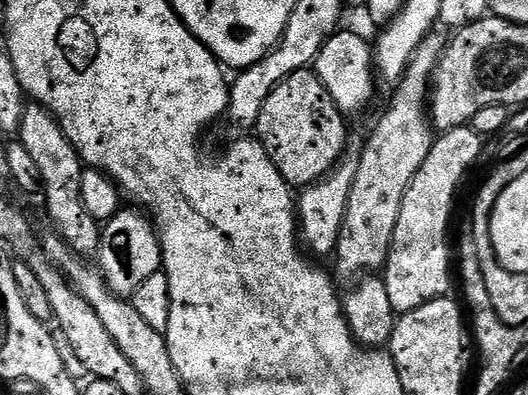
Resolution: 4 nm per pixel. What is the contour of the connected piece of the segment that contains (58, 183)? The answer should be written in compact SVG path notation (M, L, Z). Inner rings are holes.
M28 103L25 104L24 114L21 115L18 139L22 147L30 151L30 156L34 158L34 164L38 167L44 209L56 228L53 229L55 236L81 255L95 254L100 248L102 225L92 218L90 211L86 211L80 190L82 162L70 139L66 139L62 127L48 110L38 104Z

